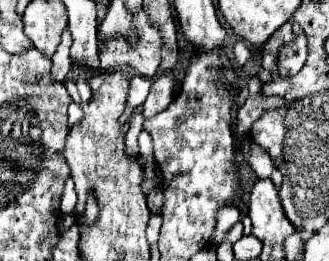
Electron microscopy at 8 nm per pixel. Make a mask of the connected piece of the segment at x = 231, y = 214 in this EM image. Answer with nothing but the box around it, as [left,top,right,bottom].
[214,206,240,244]

